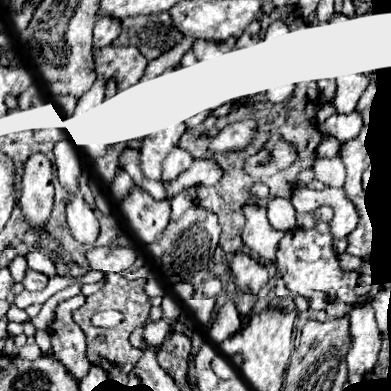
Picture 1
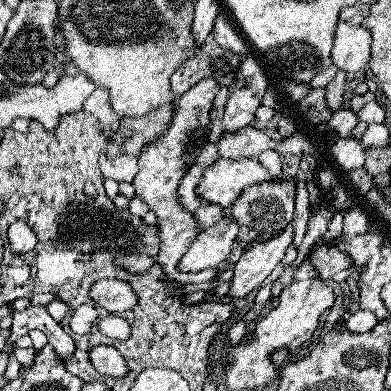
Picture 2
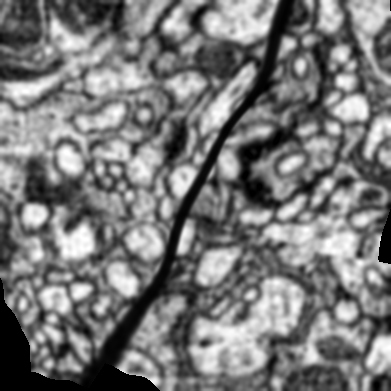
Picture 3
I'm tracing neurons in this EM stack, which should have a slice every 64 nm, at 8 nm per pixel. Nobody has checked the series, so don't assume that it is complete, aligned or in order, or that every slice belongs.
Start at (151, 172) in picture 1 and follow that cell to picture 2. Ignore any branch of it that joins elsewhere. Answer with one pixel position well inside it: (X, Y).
(246, 94)

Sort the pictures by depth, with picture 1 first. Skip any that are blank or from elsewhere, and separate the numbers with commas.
1, 3, 2

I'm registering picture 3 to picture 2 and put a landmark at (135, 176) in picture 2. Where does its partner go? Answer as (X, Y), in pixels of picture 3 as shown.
(128, 153)

